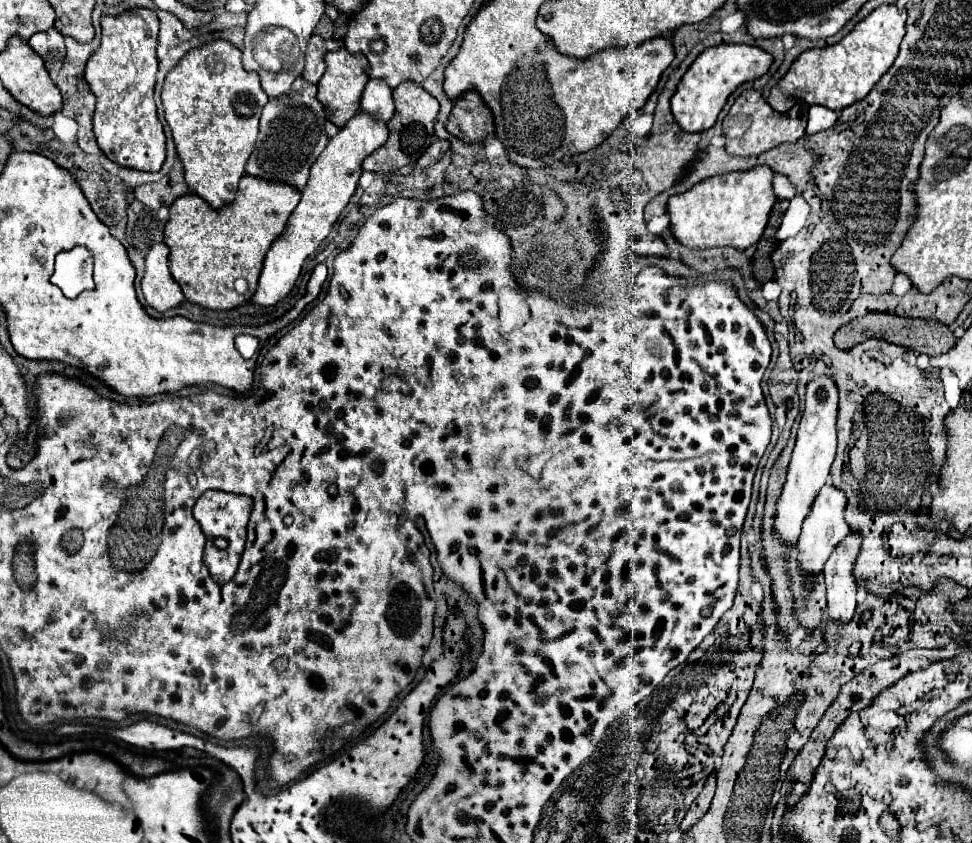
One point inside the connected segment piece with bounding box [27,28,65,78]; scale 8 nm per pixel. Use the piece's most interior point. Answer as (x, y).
(49, 45)

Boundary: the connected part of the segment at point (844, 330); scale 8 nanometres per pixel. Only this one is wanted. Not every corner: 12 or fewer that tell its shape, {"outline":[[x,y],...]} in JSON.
{"outline":[[869,312],[841,326],[839,350],[879,338],[917,354],[955,346],[945,324]]}

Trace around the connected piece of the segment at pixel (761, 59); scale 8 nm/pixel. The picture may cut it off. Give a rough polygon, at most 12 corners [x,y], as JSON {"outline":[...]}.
{"outline":[[757,46],[707,48],[671,98],[675,122],[709,130],[737,86],[767,74]]}

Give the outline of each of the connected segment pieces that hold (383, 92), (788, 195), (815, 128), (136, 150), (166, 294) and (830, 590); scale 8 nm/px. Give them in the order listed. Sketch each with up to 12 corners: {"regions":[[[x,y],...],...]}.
{"regions":[[[369,80],[361,110],[379,122],[395,112],[385,80]],[[781,174],[773,176],[777,200],[791,200],[795,188]],[[809,108],[807,134],[817,134],[837,122],[829,108]],[[157,14],[101,16],[85,64],[101,152],[159,172]],[[167,244],[145,256],[141,290],[157,312],[183,302],[169,264]],[[849,534],[825,564],[827,620],[849,624],[857,608],[851,574],[859,534]]]}

